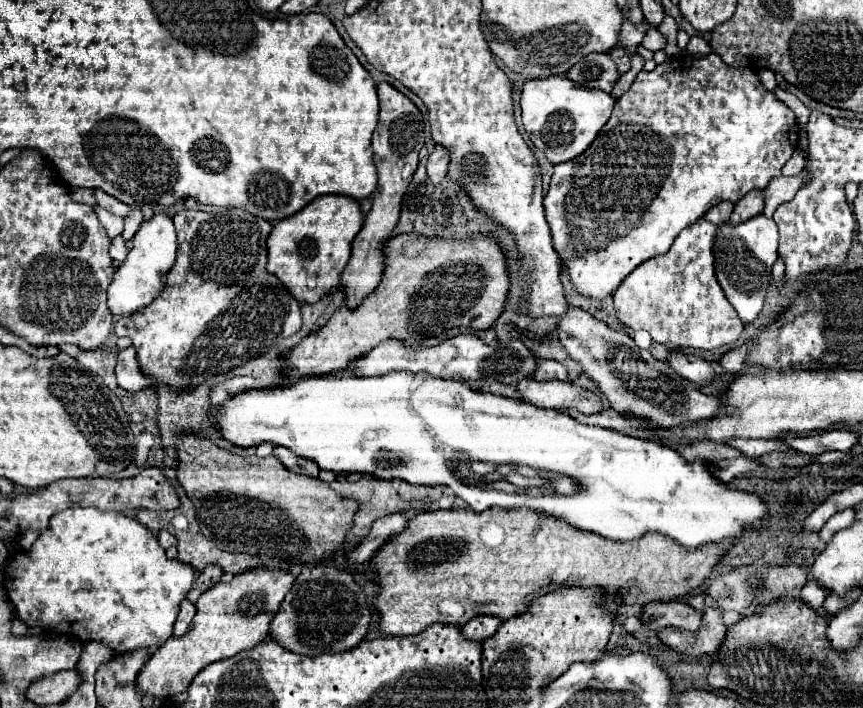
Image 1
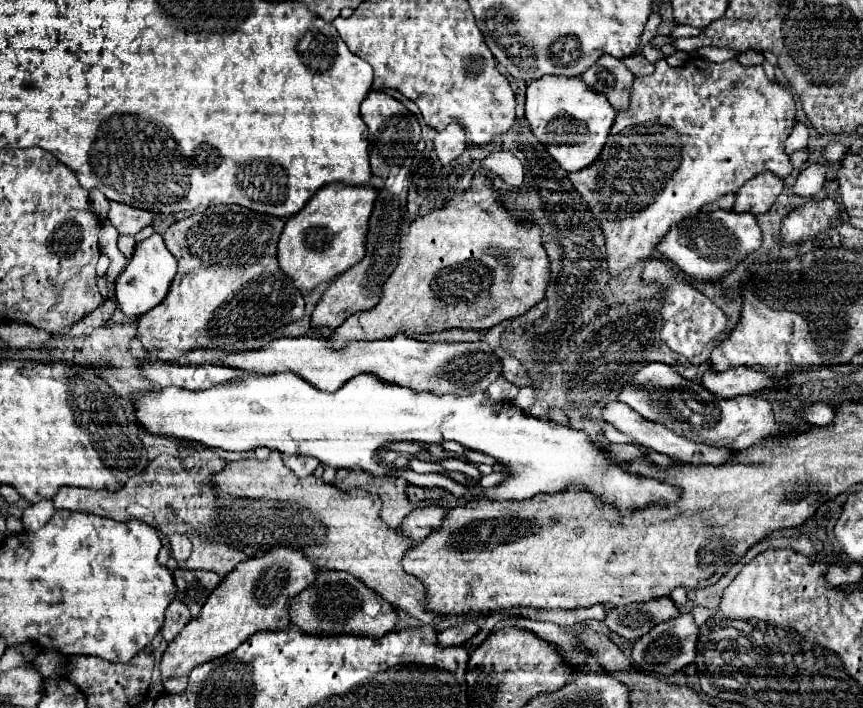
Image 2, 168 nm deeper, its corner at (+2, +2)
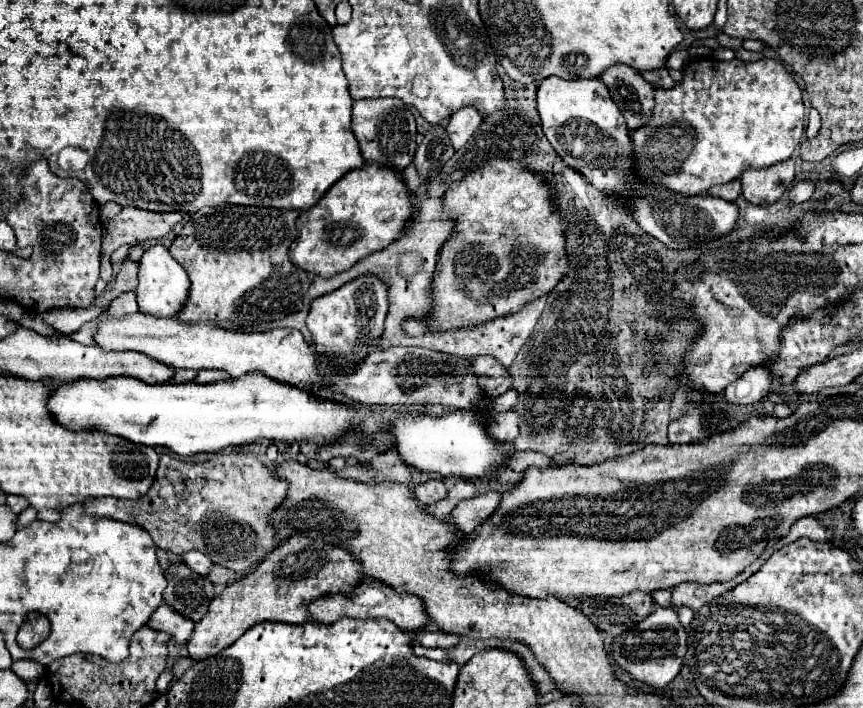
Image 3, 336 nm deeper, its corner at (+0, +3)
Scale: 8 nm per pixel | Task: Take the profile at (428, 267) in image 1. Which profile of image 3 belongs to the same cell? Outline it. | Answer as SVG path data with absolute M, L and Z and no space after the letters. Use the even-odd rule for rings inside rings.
M490 160L466 174L460 182L454 182L444 194L444 214L454 222L454 230L436 260L436 270L430 284L432 312L422 320L404 320L402 328L408 336L472 328L496 320L498 316L518 312L522 304L546 296L568 270L564 222L550 206L550 188L540 176L534 176L516 160Z

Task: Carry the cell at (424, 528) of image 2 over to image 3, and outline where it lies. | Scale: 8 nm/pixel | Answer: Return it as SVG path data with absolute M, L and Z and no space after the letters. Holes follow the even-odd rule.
M488 492L480 494L468 500L462 500L456 510L446 518L446 524L458 528L462 534L470 534L478 524L482 524L498 506L500 494L498 492Z

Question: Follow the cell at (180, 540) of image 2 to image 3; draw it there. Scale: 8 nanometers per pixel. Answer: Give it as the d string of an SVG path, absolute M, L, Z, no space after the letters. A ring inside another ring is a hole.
M194 550L194 552L184 552L184 554L182 554L182 560L184 560L194 572L198 572L198 574L202 574L202 576L208 576L208 570L210 570L210 566L212 566L212 562L210 562L202 552L198 552L198 550Z

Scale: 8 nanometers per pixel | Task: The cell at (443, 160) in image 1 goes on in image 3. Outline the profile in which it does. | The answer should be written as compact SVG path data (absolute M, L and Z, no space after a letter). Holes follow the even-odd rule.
M470 106L452 114L452 118L446 126L446 132L450 136L454 150L460 150L470 140L470 136L480 126L480 122L482 122L482 116L478 112L474 112L474 108L470 108Z

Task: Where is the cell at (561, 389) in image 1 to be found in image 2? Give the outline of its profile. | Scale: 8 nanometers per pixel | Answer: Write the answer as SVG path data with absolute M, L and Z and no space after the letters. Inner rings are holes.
M614 401L614 403L608 403L606 409L602 411L602 417L612 423L618 431L634 437L638 443L646 445L646 447L652 447L654 451L658 453L664 453L668 457L674 457L682 463L692 463L692 465L702 465L702 463L724 463L726 459L730 459L730 451L728 449L712 449L708 445L698 445L690 439L684 439L684 437L678 437L676 433L670 433L664 425L656 425L654 421L648 421L644 417L640 417L636 411L632 411L628 405L620 403L620 401Z

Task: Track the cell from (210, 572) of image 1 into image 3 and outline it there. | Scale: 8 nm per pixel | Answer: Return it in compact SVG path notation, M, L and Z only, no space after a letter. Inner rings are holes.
M172 564L164 574L168 580L164 602L182 616L198 622L214 598L214 584L186 564Z

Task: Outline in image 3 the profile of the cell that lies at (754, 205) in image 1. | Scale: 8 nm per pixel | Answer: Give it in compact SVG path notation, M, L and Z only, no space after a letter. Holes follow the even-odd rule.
M794 160L762 170L746 170L742 176L742 196L754 206L774 204L794 182Z

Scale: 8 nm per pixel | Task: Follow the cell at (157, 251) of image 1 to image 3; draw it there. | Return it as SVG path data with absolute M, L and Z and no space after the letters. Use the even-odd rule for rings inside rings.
M156 244L148 248L140 260L140 272L138 272L138 286L136 286L136 300L138 310L146 312L150 316L172 316L176 314L188 296L188 274L184 268L170 256L168 248L162 244Z

